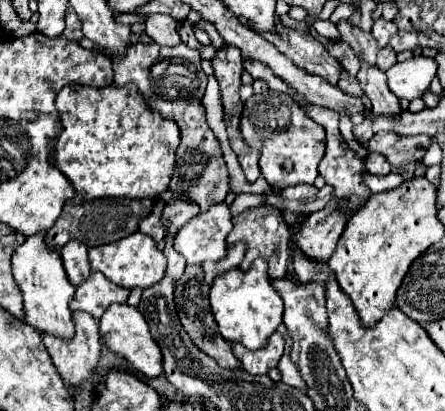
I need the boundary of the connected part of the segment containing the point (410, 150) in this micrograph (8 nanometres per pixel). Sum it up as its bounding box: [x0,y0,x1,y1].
[363,131,429,167]

